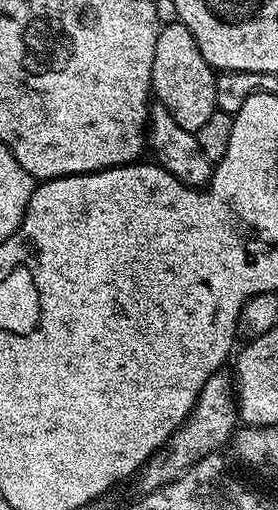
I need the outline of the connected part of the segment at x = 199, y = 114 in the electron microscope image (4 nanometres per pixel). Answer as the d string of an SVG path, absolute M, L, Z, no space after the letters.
M184 24L162 25L155 37L153 70L149 74L149 88L154 99L177 118L177 126L196 132L217 109L215 106L216 69L210 68L189 30Z

